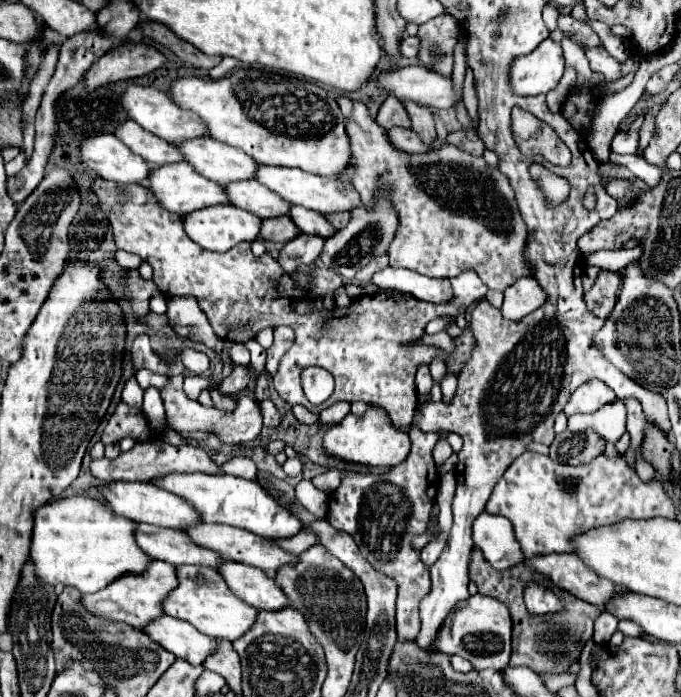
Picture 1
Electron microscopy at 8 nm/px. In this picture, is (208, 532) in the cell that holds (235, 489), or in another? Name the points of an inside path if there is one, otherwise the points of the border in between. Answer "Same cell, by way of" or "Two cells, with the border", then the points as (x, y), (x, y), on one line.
Two cells, with the border (201, 522), (231, 525), (235, 528), (247, 529), (248, 531), (251, 531), (252, 533), (259, 535), (260, 537), (272, 539), (272, 541), (274, 541)

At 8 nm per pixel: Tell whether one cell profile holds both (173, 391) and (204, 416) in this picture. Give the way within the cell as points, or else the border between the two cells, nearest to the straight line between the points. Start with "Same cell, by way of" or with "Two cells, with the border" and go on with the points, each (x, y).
Same cell, by way of (186, 408)

